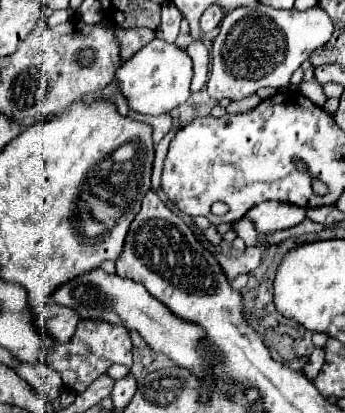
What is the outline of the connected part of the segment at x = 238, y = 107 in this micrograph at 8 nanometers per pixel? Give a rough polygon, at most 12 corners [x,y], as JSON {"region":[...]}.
{"region":[[257,94],[231,102],[229,114],[245,114],[253,110],[261,98]]}

